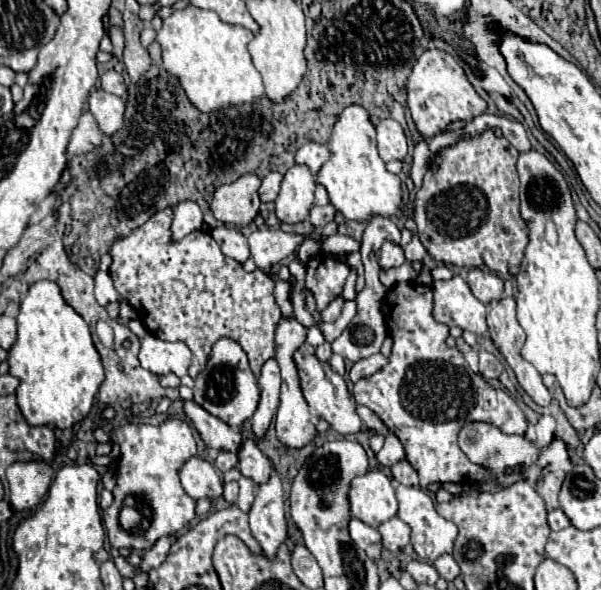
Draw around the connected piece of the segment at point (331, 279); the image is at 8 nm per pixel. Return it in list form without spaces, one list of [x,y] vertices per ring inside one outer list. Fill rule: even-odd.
[[[321,254],[313,260],[307,262],[307,290],[313,294],[315,298],[315,304],[317,304],[317,312],[323,312],[327,308],[327,304],[337,298],[341,292],[343,292],[343,284],[349,276],[349,266],[347,264],[341,264],[339,258],[335,256],[329,256],[329,254]]]

